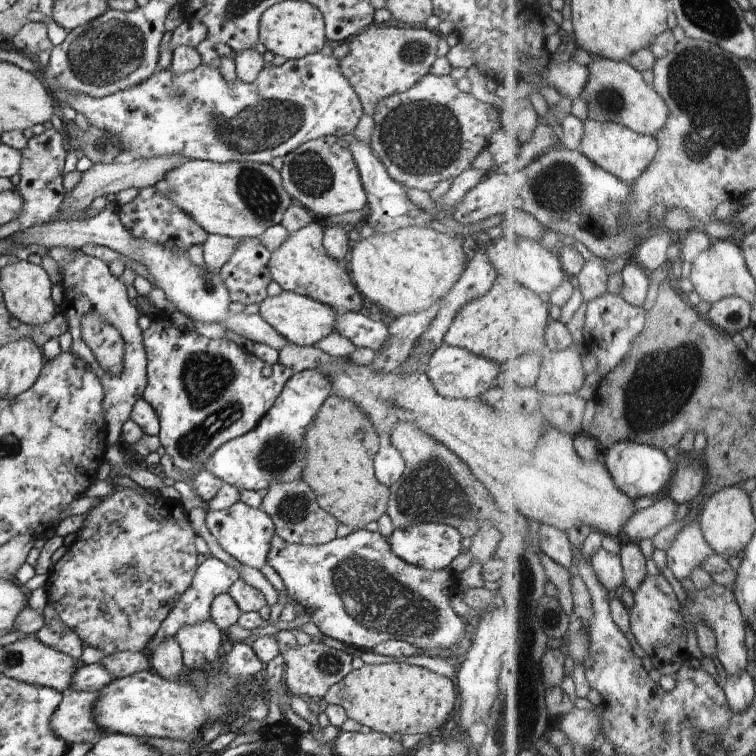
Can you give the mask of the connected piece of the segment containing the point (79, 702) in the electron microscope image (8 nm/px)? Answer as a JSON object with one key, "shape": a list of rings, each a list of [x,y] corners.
{"shape":[[[64,691],[62,702],[52,712],[50,728],[68,745],[94,742],[105,733],[94,722],[94,706],[98,692]]]}

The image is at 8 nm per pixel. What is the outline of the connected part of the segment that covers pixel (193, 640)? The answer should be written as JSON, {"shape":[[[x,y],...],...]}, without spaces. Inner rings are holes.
{"shape":[[[211,620],[178,630],[175,639],[180,645],[184,669],[197,669],[222,654],[222,631]]]}

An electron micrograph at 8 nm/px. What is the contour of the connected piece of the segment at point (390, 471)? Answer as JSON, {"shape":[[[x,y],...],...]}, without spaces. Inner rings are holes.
{"shape":[[[388,441],[382,443],[373,460],[376,478],[386,486],[400,480],[405,470],[405,458]]]}

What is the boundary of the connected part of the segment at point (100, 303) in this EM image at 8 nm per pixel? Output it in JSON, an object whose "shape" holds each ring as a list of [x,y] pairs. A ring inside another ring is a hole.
{"shape":[[[81,249],[76,250],[74,262],[58,265],[58,272],[62,276],[64,298],[59,305],[59,311],[68,320],[68,331],[72,335],[71,351],[82,358],[90,367],[90,370],[98,376],[103,385],[105,396],[103,401],[104,417],[107,423],[107,448],[110,445],[119,445],[124,424],[131,419],[133,407],[137,401],[143,399],[143,393],[147,386],[147,354],[143,344],[143,330],[138,325],[138,318],[142,311],[138,305],[128,296],[128,288],[121,278],[116,278],[102,260],[86,255]],[[86,314],[96,314],[112,324],[122,336],[124,341],[124,370],[120,376],[112,376],[104,372],[96,360],[92,349],[82,338],[80,324]]]}

